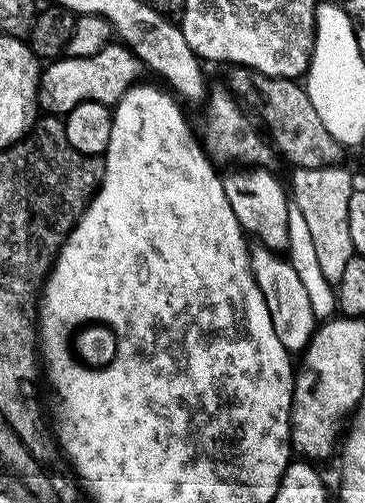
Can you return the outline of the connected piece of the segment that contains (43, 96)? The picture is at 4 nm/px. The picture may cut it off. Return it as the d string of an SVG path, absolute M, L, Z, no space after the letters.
M121 43L105 45L99 53L91 57L63 56L54 59L41 70L38 83L38 103L43 110L54 115L65 115L82 101L99 101L108 106L118 104L131 85L139 80L138 56Z

